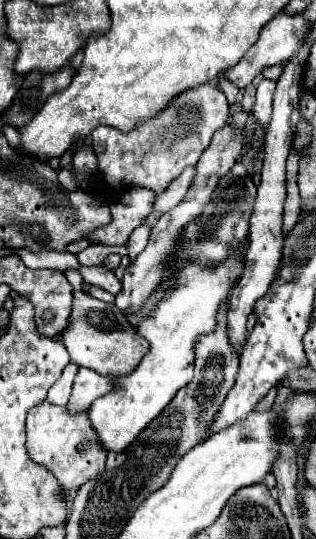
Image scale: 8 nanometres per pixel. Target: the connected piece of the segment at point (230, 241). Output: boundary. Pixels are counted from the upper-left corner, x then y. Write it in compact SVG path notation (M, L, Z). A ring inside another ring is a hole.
M237 162L231 172L219 180L205 212L183 228L171 264L165 270L173 284L169 288L157 288L163 298L155 304L151 314L135 326L137 336L149 342L147 354L133 372L115 378L111 392L91 404L91 424L107 450L123 452L135 436L163 412L175 392L189 384L195 366L195 342L199 336L215 332L219 306L243 276L245 248L249 246L249 218L255 196L257 186L253 176L241 162Z

